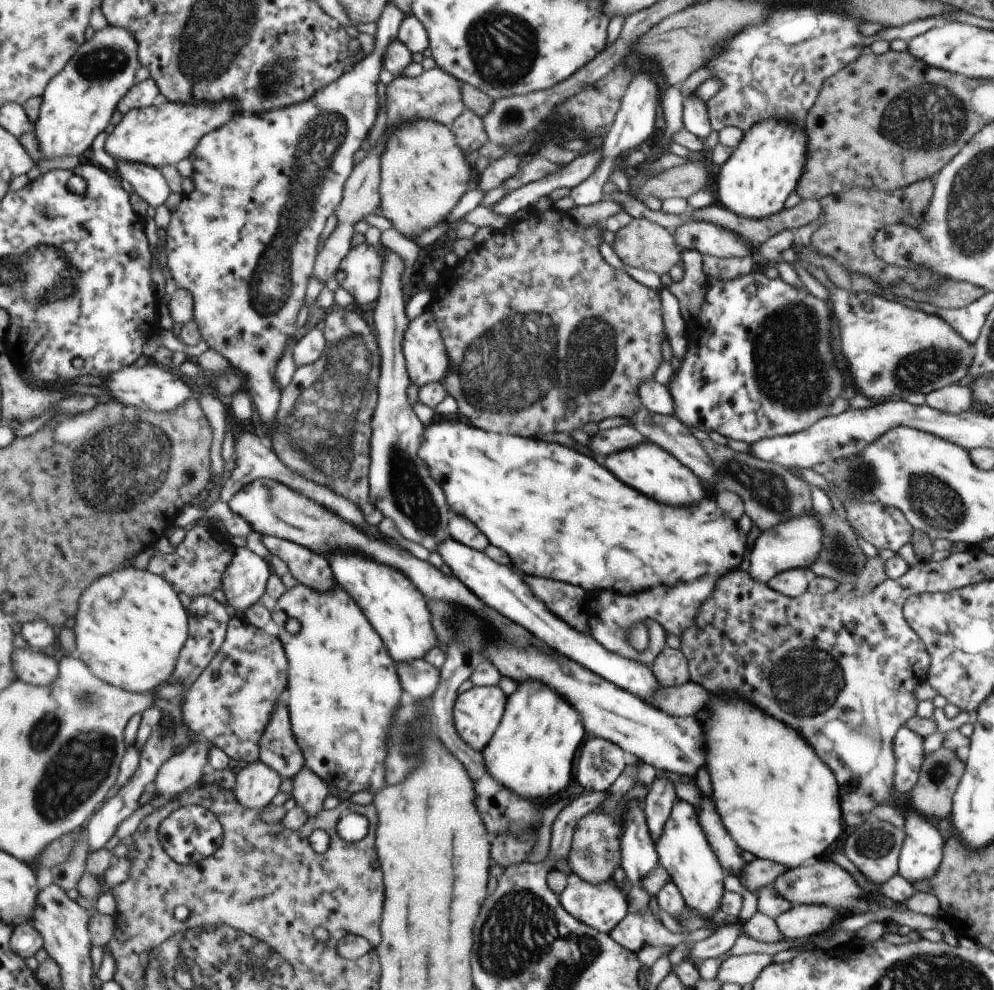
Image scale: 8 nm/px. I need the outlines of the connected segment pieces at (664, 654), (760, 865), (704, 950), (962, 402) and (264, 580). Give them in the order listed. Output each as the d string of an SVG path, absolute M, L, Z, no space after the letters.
M667 645L655 656L651 672L654 672L659 686L665 688L681 686L690 679L683 653L680 649L673 649Z
M751 860L751 862L745 863L745 866L741 868L740 884L747 892L755 894L757 888L772 884L775 878L783 874L786 870L787 868L785 868L785 866L781 866L781 864L769 860Z
M733 918L732 922L727 925L712 928L707 938L695 941L684 960L692 965L698 965L707 958L713 958L727 952L733 946L740 931L741 922L738 918Z
M951 384L924 396L924 403L935 410L949 414L959 414L971 408L970 384Z
M247 546L236 548L235 558L223 576L222 590L237 614L245 616L267 593L272 573L268 559L261 558Z

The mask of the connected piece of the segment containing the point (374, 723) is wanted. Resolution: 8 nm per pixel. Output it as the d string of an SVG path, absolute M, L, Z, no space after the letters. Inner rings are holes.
M338 581L335 584L329 592L317 592L315 588L297 583L281 596L272 610L273 621L278 625L278 637L286 646L290 661L290 680L282 700L289 707L295 740L303 750L306 766L336 788L350 794L366 790L373 795L385 787L383 762L387 756L387 730L395 710L399 708L401 681L397 664L385 650L383 642L363 612L351 600L351 594L341 588ZM290 618L299 621L301 625L297 634L285 630L285 624Z

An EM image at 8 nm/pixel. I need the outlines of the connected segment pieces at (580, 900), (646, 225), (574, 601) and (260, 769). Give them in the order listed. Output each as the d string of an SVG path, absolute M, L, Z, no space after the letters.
M571 874L566 882L562 892L558 895L562 907L566 909L571 916L576 917L583 924L590 925L591 928L598 929L599 932L611 932L629 910L626 895L621 888L617 888L611 880L601 882L597 886L581 880L579 877Z
M632 218L627 226L623 226L614 234L615 239L610 246L625 266L632 266L661 275L669 272L669 268L673 268L679 262L679 248L675 246L671 234L667 232L666 228L654 221Z
M533 578L531 588L535 588L535 596L543 596L543 600L547 600L547 604L551 604L551 608L555 608L555 612L559 612L559 616L563 616L563 620L567 620L567 624L575 624L575 628L579 628L579 632L587 632L585 626L585 614L583 614L583 590L575 588L571 584L563 584L563 582L553 582L553 580L543 580L543 578Z
M257 760L238 772L235 795L245 808L264 810L279 794L281 782L282 775L263 761Z

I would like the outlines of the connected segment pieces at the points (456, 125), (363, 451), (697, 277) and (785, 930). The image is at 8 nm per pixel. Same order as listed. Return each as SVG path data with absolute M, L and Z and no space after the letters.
M463 109L463 112L452 122L451 132L459 136L459 144L467 148L467 155L471 150L481 148L488 140L482 117L475 116L471 110Z
M350 308L333 310L325 320L327 350L317 362L299 366L291 382L282 389L282 404L277 416L277 428L269 430L263 422L260 422L261 428L271 449L295 474L307 480L313 480L321 486L327 486L331 488L331 492L337 492L339 496L349 498L361 510L363 520L369 526L377 526L381 522L381 514L378 507L369 502L367 468L369 468L370 457L369 422L373 422L371 412L373 408L377 408L375 384L377 384L377 376L381 374L379 364L381 354L377 354L378 342L375 342L375 336L369 330L369 326L355 312L351 312Z
M685 248L682 258L683 278L679 282L672 282L668 290L677 298L680 316L688 321L699 314L699 306L705 298L708 283L702 269L702 254Z
M793 905L783 914L777 915L774 922L783 938L807 938L827 931L835 916L843 915L835 908L823 905Z

